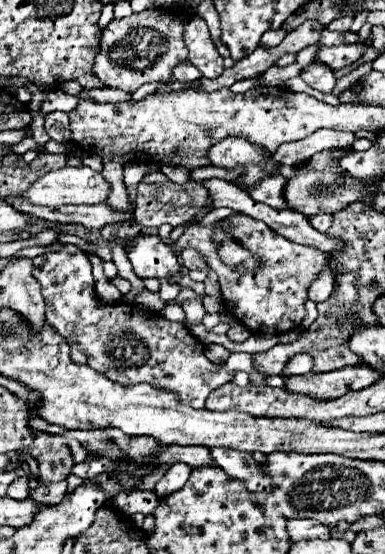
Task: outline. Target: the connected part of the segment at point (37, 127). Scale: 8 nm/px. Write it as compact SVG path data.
M38 112L36 114L36 118L34 118L36 122L32 122L30 124L30 134L32 134L32 138L36 140L36 152L38 154L42 154L44 152L44 146L46 146L46 142L50 140L50 136L46 134L46 130L44 130L44 116Z

